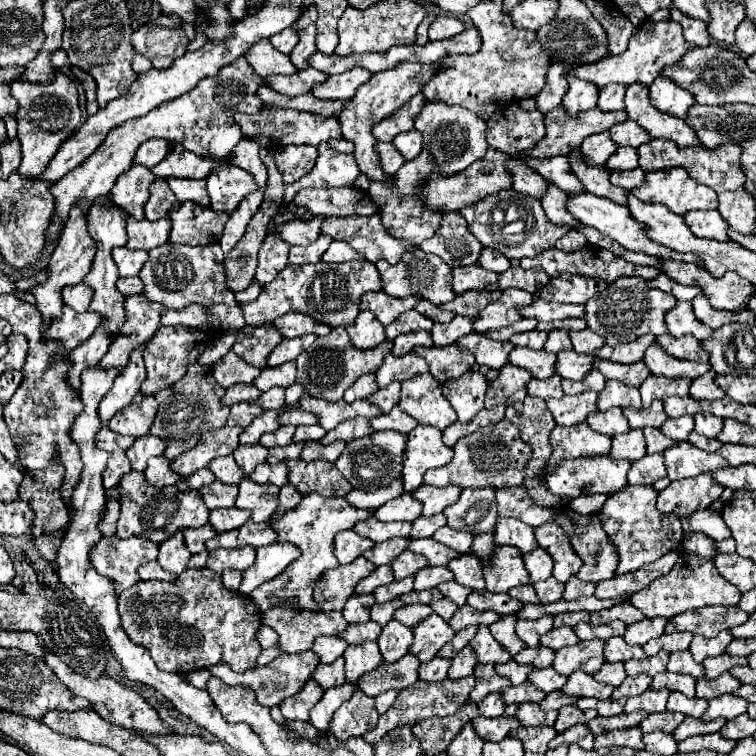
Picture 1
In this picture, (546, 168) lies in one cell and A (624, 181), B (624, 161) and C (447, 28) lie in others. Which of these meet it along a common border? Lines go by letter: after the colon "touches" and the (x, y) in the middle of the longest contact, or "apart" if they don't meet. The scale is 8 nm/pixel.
A: apart
B: apart
C: apart

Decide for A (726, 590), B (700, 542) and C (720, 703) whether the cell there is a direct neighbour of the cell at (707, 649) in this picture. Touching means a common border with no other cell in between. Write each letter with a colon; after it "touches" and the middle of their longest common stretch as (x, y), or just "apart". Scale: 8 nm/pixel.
A: apart
B: apart
C: apart

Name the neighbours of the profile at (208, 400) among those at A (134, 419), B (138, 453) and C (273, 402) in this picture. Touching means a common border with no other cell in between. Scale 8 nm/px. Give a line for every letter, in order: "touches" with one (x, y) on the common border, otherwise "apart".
A: touches (158, 408)
B: touches (161, 440)
C: apart

